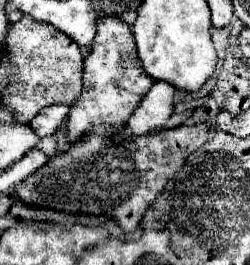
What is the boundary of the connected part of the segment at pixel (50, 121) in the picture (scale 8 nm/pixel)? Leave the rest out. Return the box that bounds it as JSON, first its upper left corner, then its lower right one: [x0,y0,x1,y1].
[31,104,71,138]

